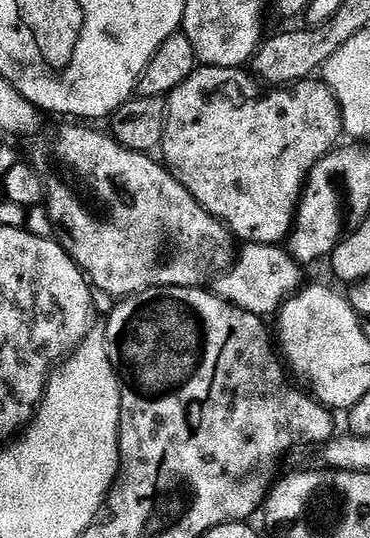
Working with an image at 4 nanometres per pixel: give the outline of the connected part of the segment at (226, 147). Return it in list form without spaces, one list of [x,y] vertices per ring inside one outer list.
[[[213,65],[197,67],[190,75],[190,79],[186,79],[186,83],[182,83],[182,87],[178,87],[167,98],[168,122],[164,132],[162,161],[168,172],[176,178],[178,183],[182,183],[182,187],[186,187],[186,191],[190,191],[190,195],[210,216],[217,217],[228,226],[233,238],[240,240],[241,237],[241,242],[250,245],[280,245],[287,242],[295,226],[296,212],[300,208],[300,200],[306,192],[308,174],[326,154],[332,152],[334,146],[339,142],[336,140],[344,133],[344,114],[334,91],[322,79],[297,81],[296,84],[287,87],[272,87],[267,90],[268,94],[265,97],[263,91],[265,92],[261,82],[243,68],[227,69]]]

